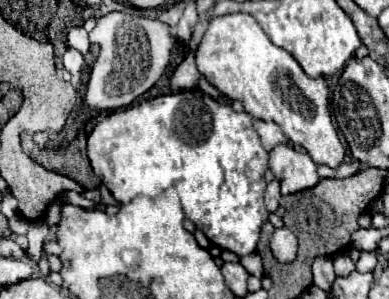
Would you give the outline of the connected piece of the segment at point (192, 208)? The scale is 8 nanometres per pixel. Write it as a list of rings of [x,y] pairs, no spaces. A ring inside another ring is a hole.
[[[197,88],[157,96],[141,104],[115,110],[103,118],[87,138],[87,154],[93,172],[101,178],[119,204],[129,204],[139,194],[153,196],[175,188],[181,196],[185,216],[195,222],[211,244],[239,256],[255,252],[261,226],[269,216],[263,204],[263,192],[267,186],[263,174],[269,162],[247,112],[235,112],[229,104],[219,104]]]

